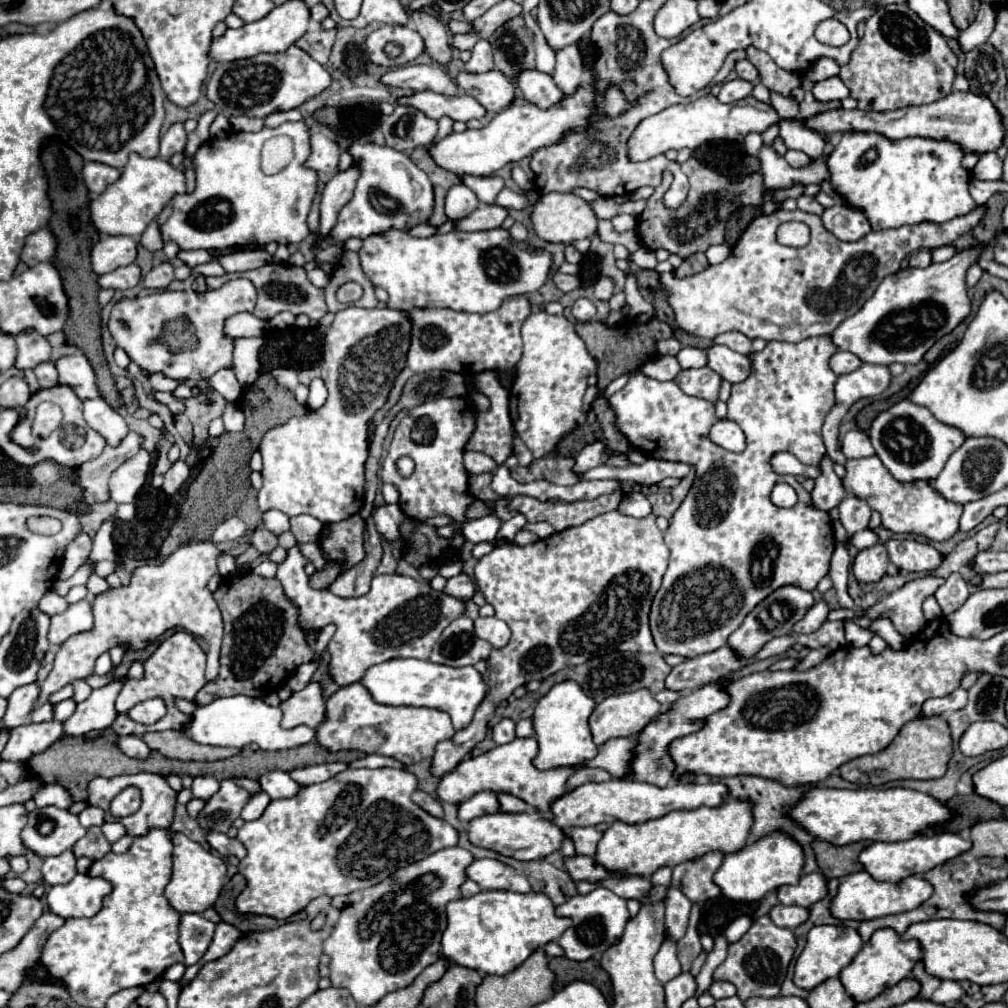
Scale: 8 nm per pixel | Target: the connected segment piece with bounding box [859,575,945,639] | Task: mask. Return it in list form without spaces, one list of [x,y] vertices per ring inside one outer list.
[[[933,575],[913,579],[913,581],[905,583],[905,587],[901,587],[901,589],[893,591],[891,595],[879,599],[867,611],[859,611],[859,615],[865,613],[869,619],[889,617],[893,621],[895,629],[903,637],[911,639],[923,629],[923,625],[927,621],[921,613],[923,599],[933,595],[939,589],[939,585],[943,585],[943,583],[945,583],[945,579],[933,577]]]

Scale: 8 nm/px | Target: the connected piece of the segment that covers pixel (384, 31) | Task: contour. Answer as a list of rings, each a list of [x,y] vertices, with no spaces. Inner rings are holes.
[[[383,25],[367,39],[369,59],[383,67],[397,67],[411,63],[423,53],[423,39],[409,27]]]

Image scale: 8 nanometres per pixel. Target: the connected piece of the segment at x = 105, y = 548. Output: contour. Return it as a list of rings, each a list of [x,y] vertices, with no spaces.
[[[109,517],[101,523],[99,531],[95,533],[95,539],[93,539],[93,551],[91,551],[91,561],[103,561],[103,559],[109,559],[113,561],[115,559],[115,547],[113,547],[113,527],[115,527],[115,521],[117,517]]]

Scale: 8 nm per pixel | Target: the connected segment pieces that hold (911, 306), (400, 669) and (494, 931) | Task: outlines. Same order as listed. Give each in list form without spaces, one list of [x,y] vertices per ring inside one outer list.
[[[975,243],[965,251],[955,253],[945,263],[931,263],[925,269],[907,267],[887,275],[875,295],[845,323],[833,331],[831,341],[839,351],[849,351],[865,363],[875,365],[915,365],[935,345],[937,339],[951,333],[969,313],[971,299],[967,295],[967,269],[979,261],[985,243]]]
[[[391,659],[373,665],[367,669],[361,683],[369,689],[373,699],[383,705],[413,705],[441,709],[451,715],[455,729],[463,729],[469,725],[477,707],[487,695],[487,685],[475,667],[449,667],[423,659]]]
[[[481,891],[469,899],[457,899],[447,905],[447,929],[441,939],[443,955],[461,967],[481,971],[483,975],[505,975],[517,969],[537,947],[555,941],[571,923],[557,917],[555,905],[545,893],[515,893],[515,891]]]

